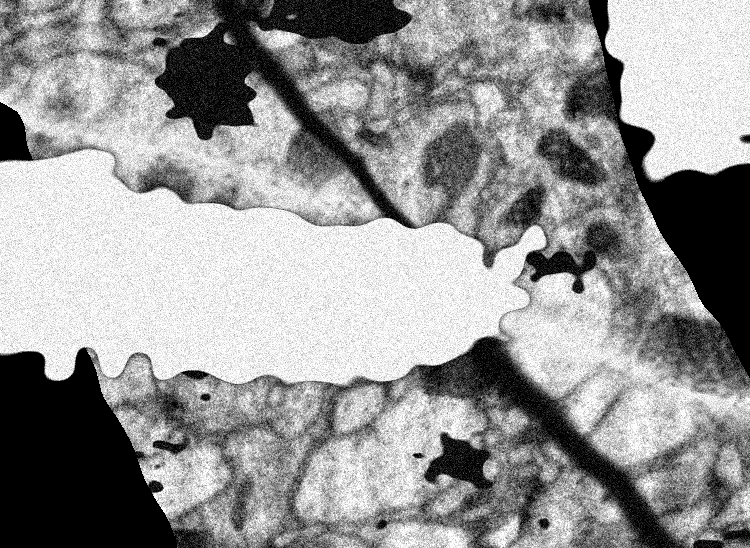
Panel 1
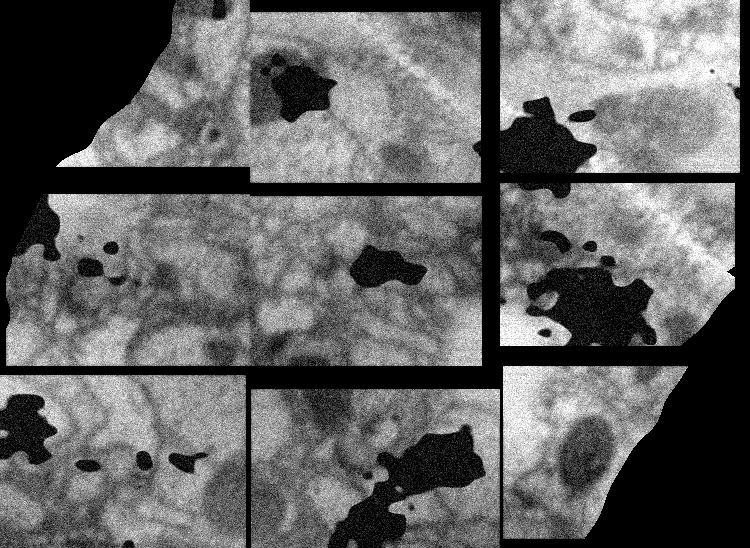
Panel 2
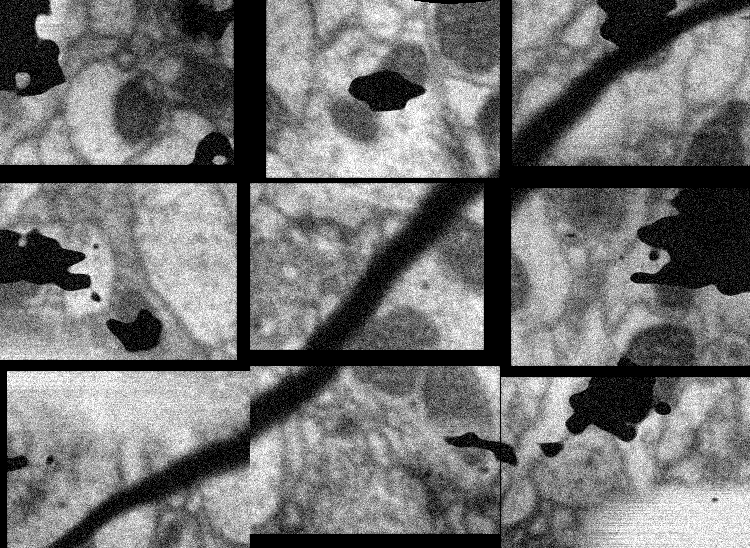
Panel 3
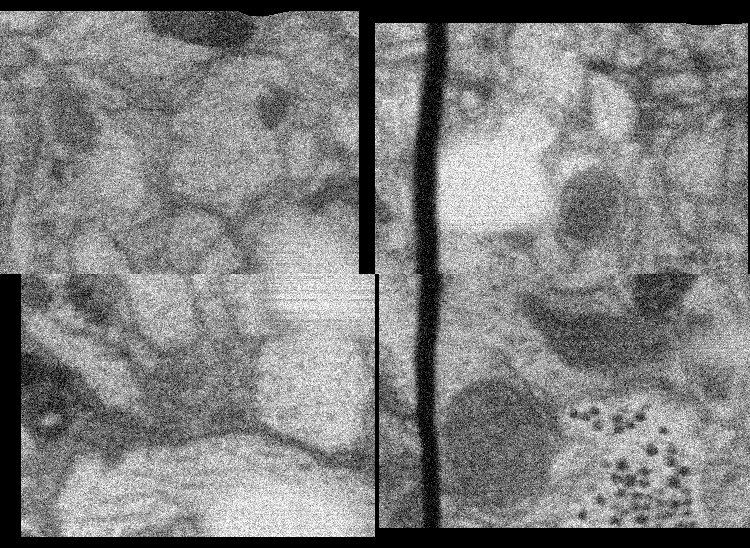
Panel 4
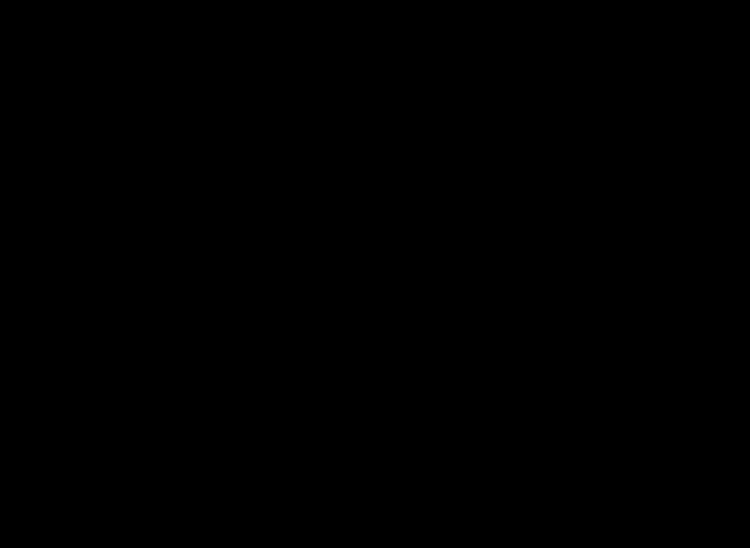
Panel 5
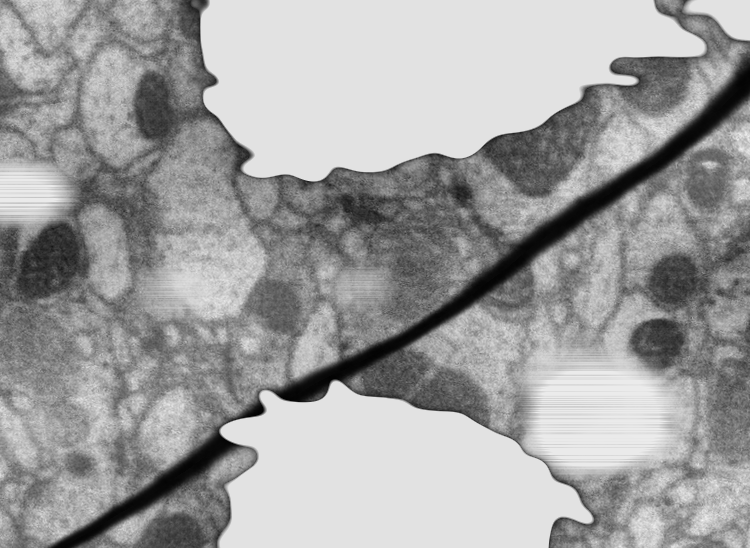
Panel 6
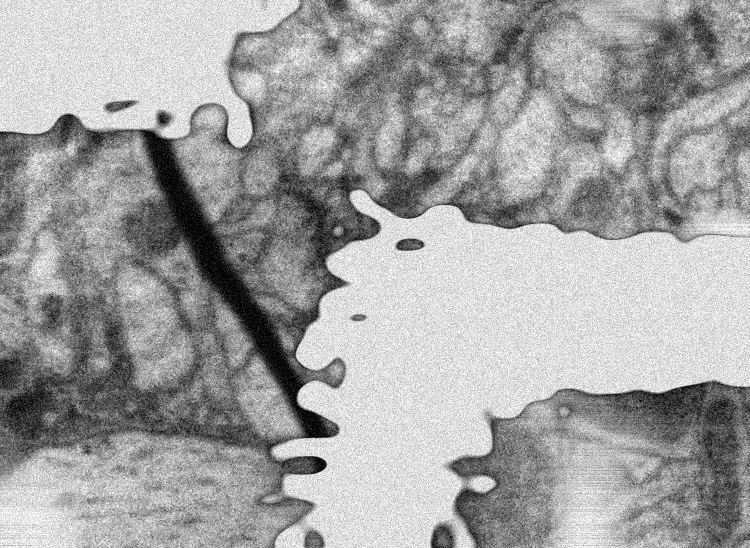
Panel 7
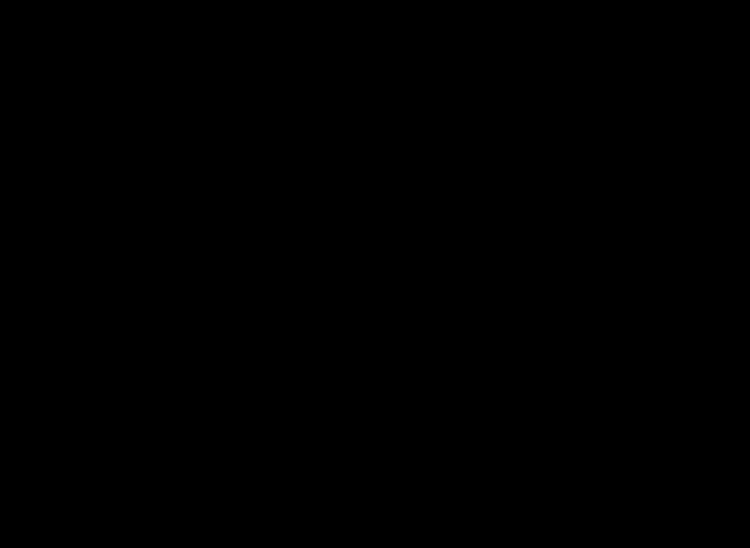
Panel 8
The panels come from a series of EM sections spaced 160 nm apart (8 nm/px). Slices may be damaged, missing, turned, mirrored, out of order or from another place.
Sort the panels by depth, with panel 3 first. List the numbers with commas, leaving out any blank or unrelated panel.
3, 6, 1, 2, 7, 4

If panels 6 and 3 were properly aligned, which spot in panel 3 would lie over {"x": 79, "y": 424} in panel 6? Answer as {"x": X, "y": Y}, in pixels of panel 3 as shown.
{"x": 90, "y": 433}

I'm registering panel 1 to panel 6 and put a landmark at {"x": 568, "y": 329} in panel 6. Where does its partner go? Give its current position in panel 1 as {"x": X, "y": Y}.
{"x": 332, "y": 71}

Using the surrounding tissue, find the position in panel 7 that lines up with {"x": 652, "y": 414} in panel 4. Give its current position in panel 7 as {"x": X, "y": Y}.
{"x": 653, "y": 440}

